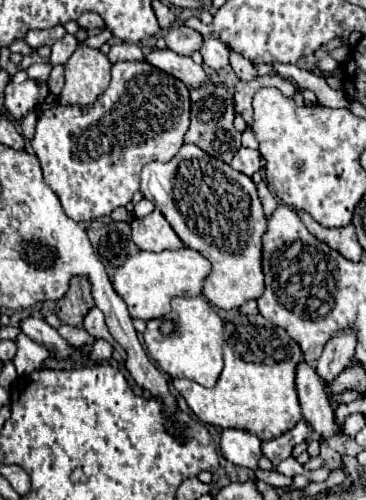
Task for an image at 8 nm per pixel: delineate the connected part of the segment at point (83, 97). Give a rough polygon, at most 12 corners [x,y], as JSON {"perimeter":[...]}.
{"perimeter":[[79,45],[65,63],[63,105],[89,107],[111,81],[111,61]]}

